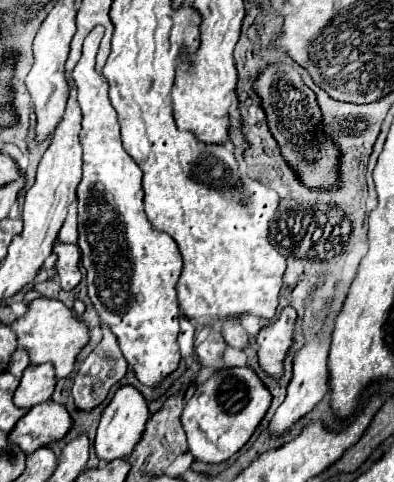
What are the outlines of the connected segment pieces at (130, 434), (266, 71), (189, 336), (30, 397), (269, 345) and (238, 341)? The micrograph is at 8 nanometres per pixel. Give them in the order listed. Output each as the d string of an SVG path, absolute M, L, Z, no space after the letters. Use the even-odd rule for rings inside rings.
M122 386L114 394L108 408L102 412L102 420L100 420L96 442L94 442L98 458L112 462L116 458L130 456L134 446L140 442L140 438L144 434L144 426L146 426L148 418L150 418L150 412L148 412L148 404L146 404L144 396L134 386Z
M268 64L258 72L252 88L260 98L262 110L266 112L268 128L282 152L282 158L290 168L294 168L298 180L316 192L334 188L340 176L342 154L324 132L322 112L316 102L316 94L302 82L298 70L286 64Z
M180 318L180 336L178 336L180 352L186 364L194 358L194 324L188 318Z
M52 364L28 366L14 394L14 404L18 404L20 408L32 408L40 402L48 402L54 388L56 388L56 376Z
M286 306L282 314L274 318L266 328L262 328L256 338L260 366L272 378L280 378L284 374L284 360L294 344L296 318L296 310L292 306Z
M232 320L230 324L222 324L222 334L224 334L226 344L228 344L228 346L232 346L232 348L244 350L244 348L250 344L248 334L244 332L244 328L240 326L240 322L238 322L238 320Z

